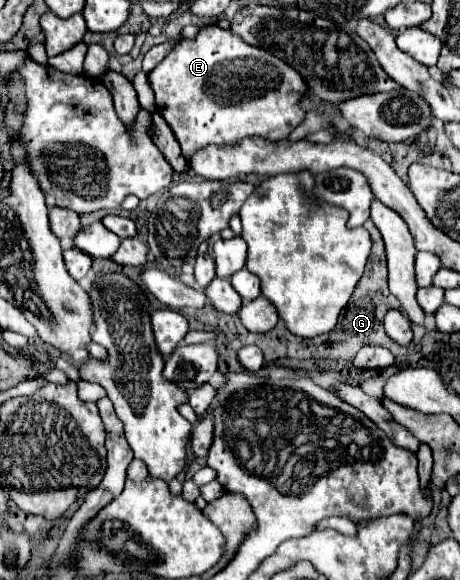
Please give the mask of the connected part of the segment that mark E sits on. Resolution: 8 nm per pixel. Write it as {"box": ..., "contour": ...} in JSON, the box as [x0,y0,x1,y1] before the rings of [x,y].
{"box":[149,26,309,158],"contour":[[[205,26],[193,40],[181,40],[175,50],[171,50],[171,54],[167,54],[167,58],[149,74],[149,84],[155,92],[157,110],[171,126],[185,158],[191,158],[207,144],[235,144],[249,136],[285,140],[305,118],[305,110],[299,102],[309,90],[303,76],[289,64],[267,50],[245,44],[239,36],[233,36],[229,30],[219,26]]]}

